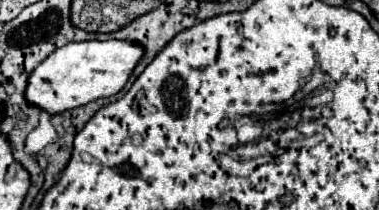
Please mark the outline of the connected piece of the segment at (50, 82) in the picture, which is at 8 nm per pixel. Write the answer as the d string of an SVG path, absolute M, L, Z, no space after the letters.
M117 39L67 43L55 49L43 63L35 67L27 81L25 101L49 115L57 115L67 109L87 105L89 101L95 101L99 97L111 97L125 87L141 55L143 49L139 45Z

